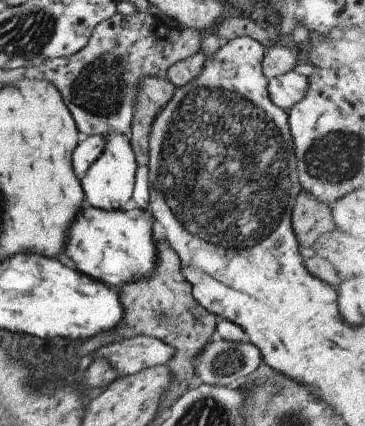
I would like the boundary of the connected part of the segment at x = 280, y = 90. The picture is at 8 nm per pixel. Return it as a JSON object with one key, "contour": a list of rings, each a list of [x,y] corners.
{"contour":[[[295,71],[284,73],[268,81],[268,94],[271,101],[287,113],[297,101],[301,101],[309,91],[309,79]]]}

